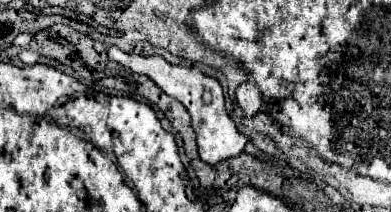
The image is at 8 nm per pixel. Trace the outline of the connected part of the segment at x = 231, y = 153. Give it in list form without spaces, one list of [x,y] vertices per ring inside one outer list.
[[[109,47],[109,59],[119,63],[121,67],[127,67],[135,73],[147,75],[149,79],[153,79],[167,95],[175,97],[177,101],[181,101],[185,105],[185,109],[191,115],[191,125],[197,133],[197,145],[199,145],[199,157],[209,163],[209,165],[217,165],[229,157],[237,157],[245,143],[249,141],[247,135],[239,133],[235,121],[227,115],[225,111],[225,97],[223,97],[223,89],[219,85],[219,81],[215,77],[207,77],[203,75],[199,69],[195,67],[181,67],[181,65],[171,65],[167,63],[163,57],[145,57],[145,55],[131,55],[125,53],[117,47]]]

